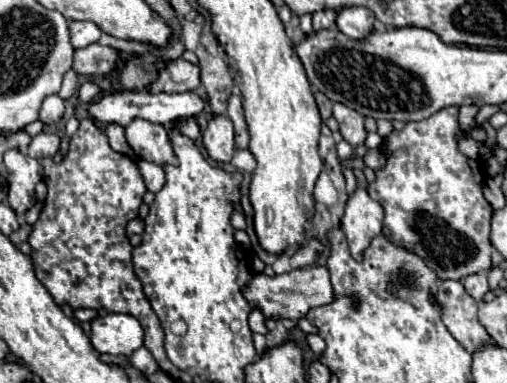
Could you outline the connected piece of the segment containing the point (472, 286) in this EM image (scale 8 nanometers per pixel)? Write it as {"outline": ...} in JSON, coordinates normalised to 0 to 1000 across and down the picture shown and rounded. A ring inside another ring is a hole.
{"outline":[[[939,713],[939,718],[915,723],[915,728],[911,728],[911,744],[915,744],[915,755],[919,755],[919,760],[939,781],[939,786],[951,786],[955,770],[963,765],[959,713]]]}

